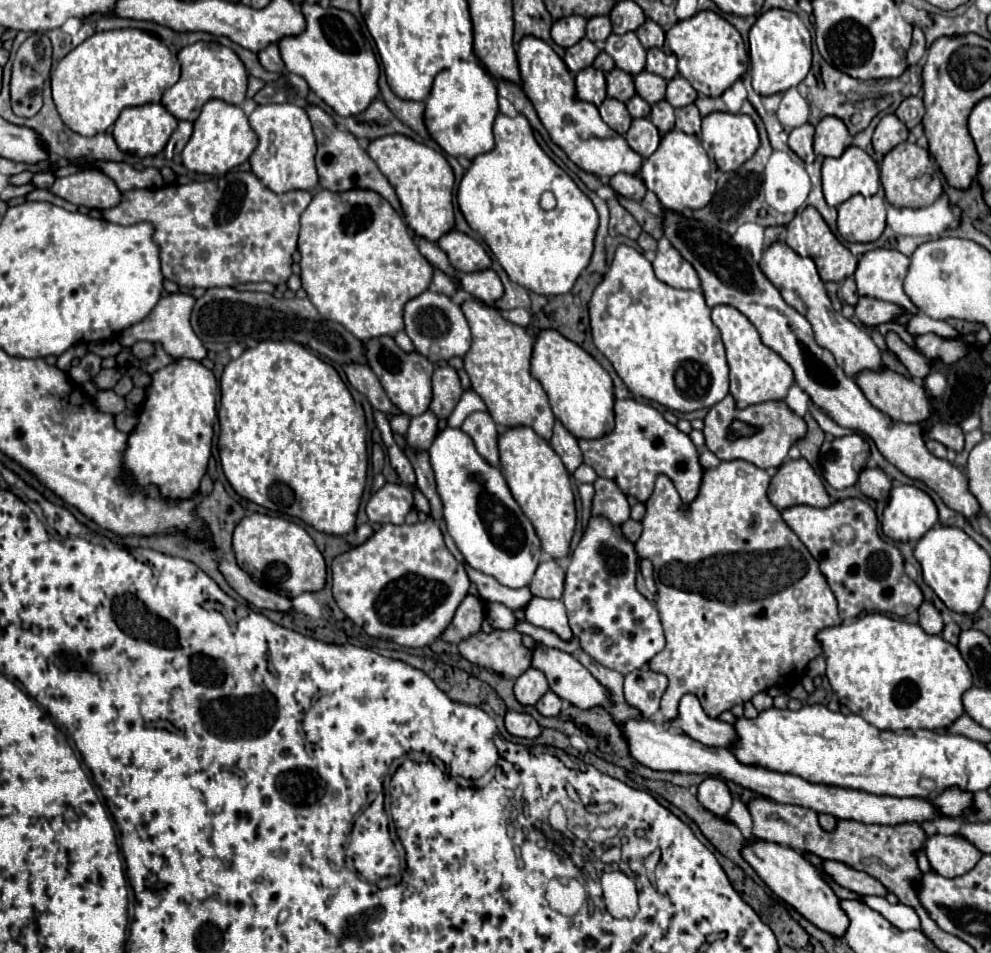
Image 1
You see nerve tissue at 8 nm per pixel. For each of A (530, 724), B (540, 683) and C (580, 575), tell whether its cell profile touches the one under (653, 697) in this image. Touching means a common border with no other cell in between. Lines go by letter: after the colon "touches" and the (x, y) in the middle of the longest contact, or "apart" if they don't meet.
A: apart
B: apart
C: touches (635, 669)

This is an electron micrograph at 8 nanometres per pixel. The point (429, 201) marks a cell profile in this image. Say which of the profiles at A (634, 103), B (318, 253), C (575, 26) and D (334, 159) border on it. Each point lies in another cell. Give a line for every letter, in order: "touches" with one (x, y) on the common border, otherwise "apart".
A: apart
B: touches (407, 225)
C: apart
D: touches (386, 178)

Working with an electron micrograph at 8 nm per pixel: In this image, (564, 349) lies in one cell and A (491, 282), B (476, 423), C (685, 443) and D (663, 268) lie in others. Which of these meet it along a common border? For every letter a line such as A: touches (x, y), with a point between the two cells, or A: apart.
A: apart
B: apart
C: touches (606, 433)
D: apart

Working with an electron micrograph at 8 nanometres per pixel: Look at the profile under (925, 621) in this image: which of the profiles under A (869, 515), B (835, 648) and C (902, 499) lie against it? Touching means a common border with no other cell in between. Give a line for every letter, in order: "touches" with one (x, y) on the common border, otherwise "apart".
A: touches (919, 606)
B: touches (924, 629)
C: apart

